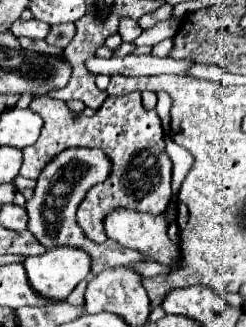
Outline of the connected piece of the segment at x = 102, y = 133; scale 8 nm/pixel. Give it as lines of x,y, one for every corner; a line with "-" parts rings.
139,91
121,97
107,97
93,117
87,117
83,111
73,113
65,101
51,97
35,97
29,107
43,117
45,125
37,143
23,149
23,165
19,175
37,179
41,167
45,167
49,159
53,159
67,147
97,147
113,163
111,175
103,183
89,189
85,201
77,209
77,225
83,229
87,239
95,243
107,241
103,219
117,207
151,215
161,215
167,209
171,201
173,163
165,153
161,119
155,109
143,107

